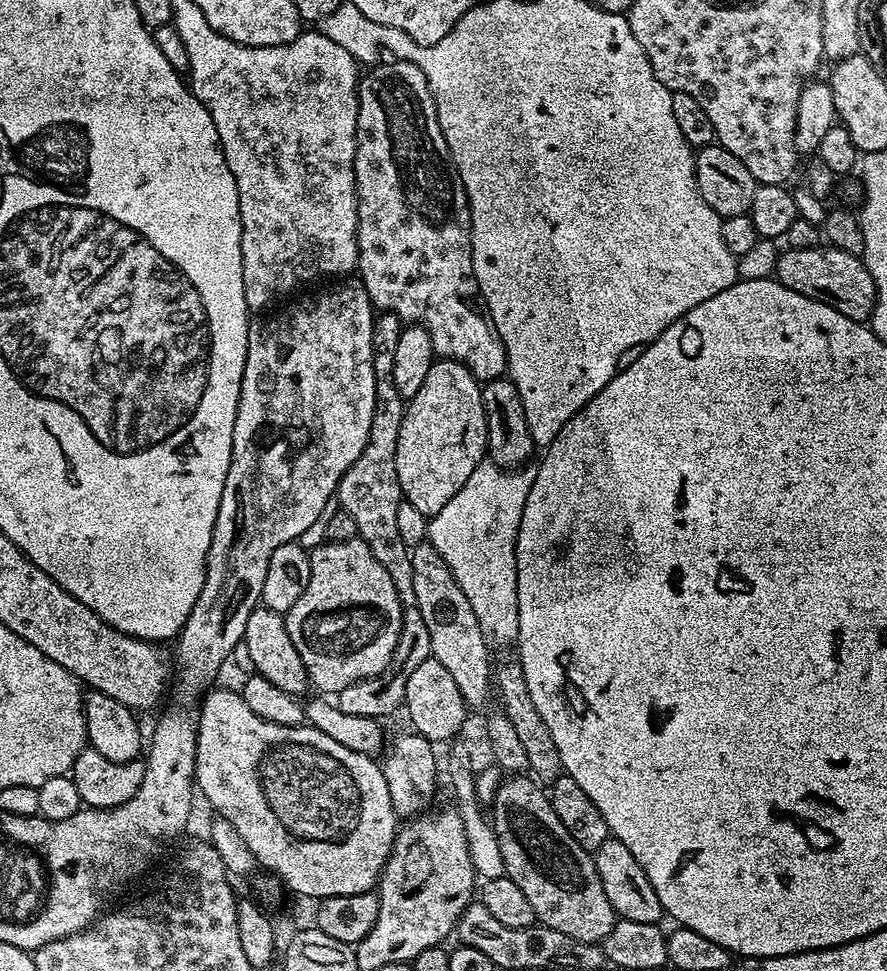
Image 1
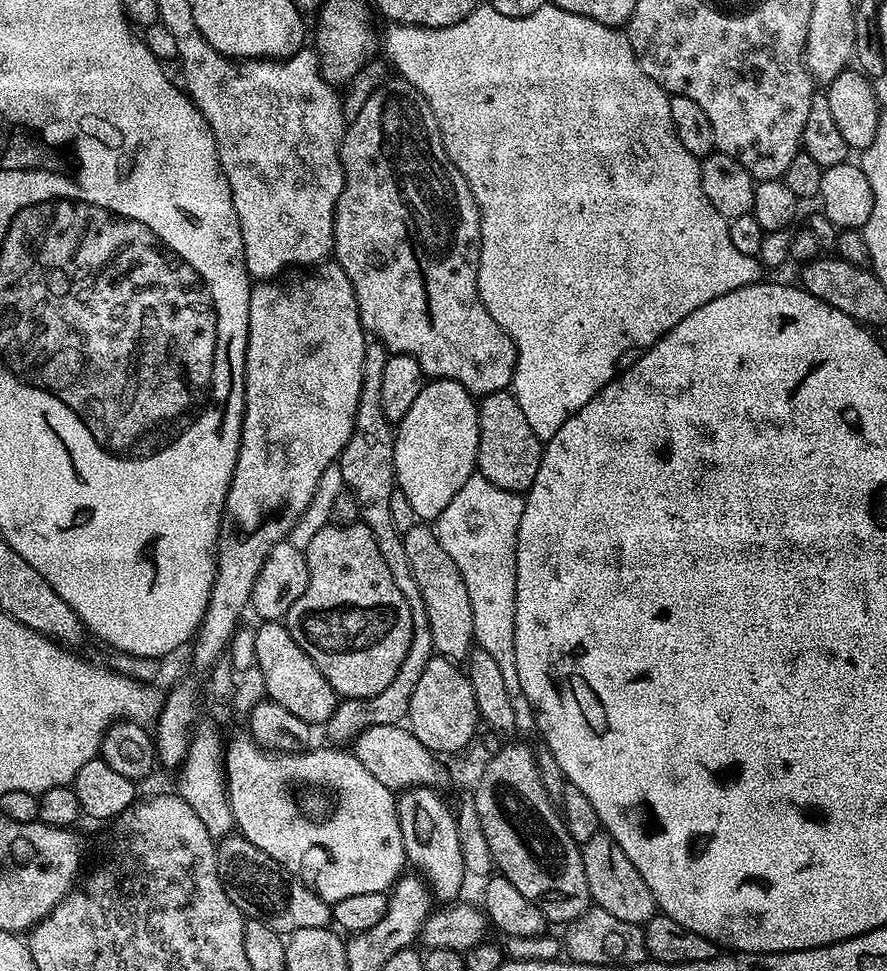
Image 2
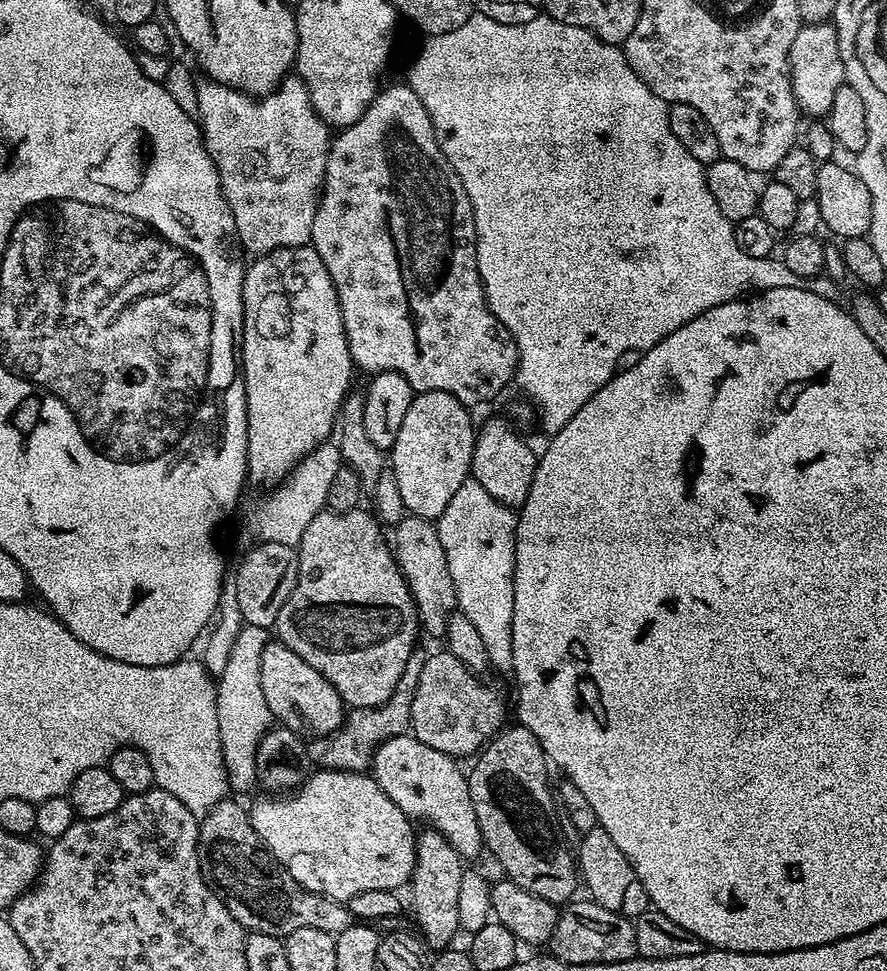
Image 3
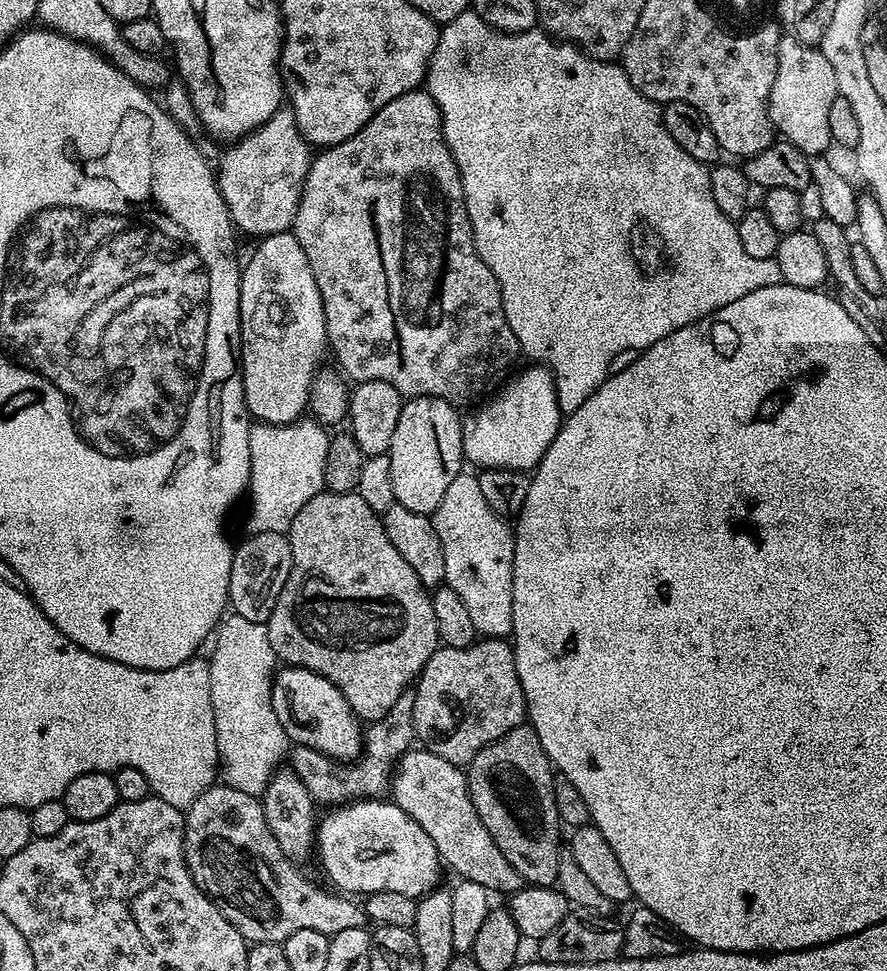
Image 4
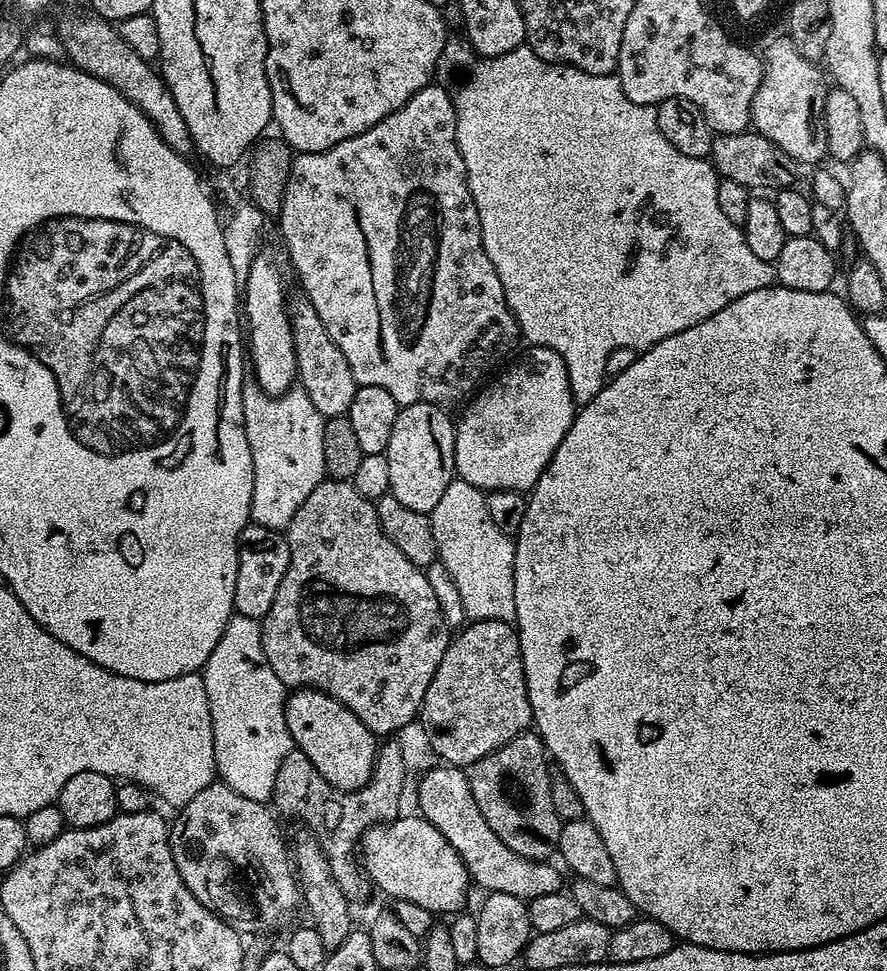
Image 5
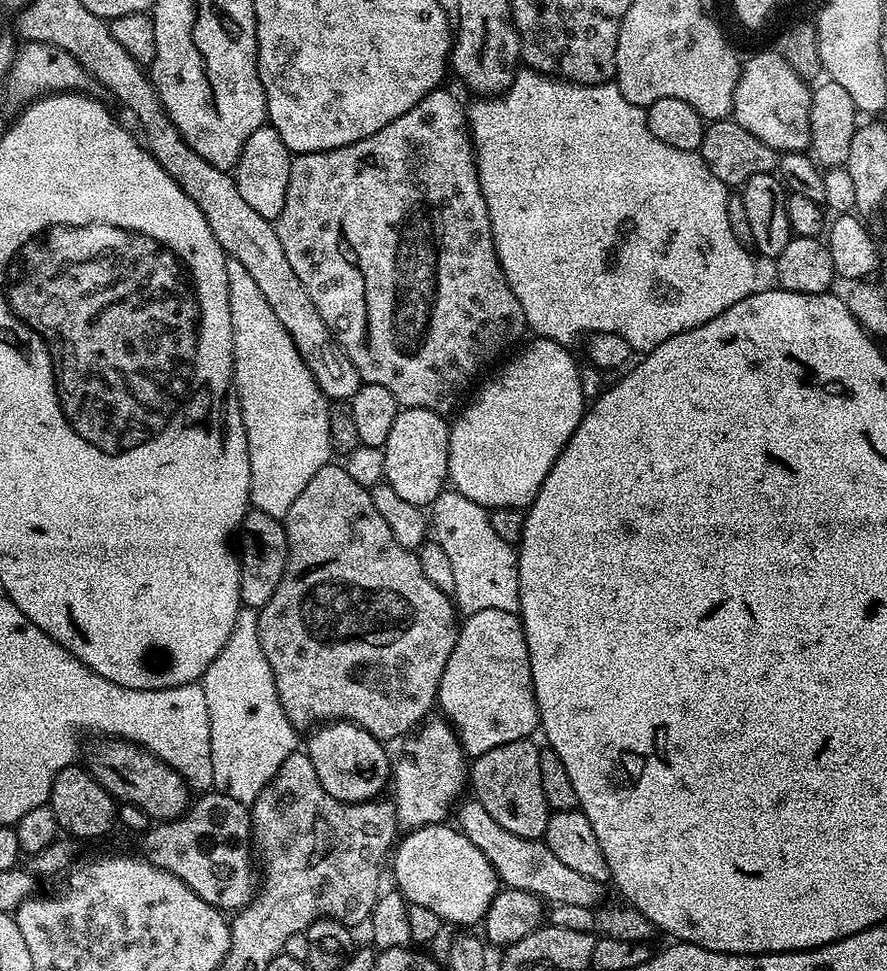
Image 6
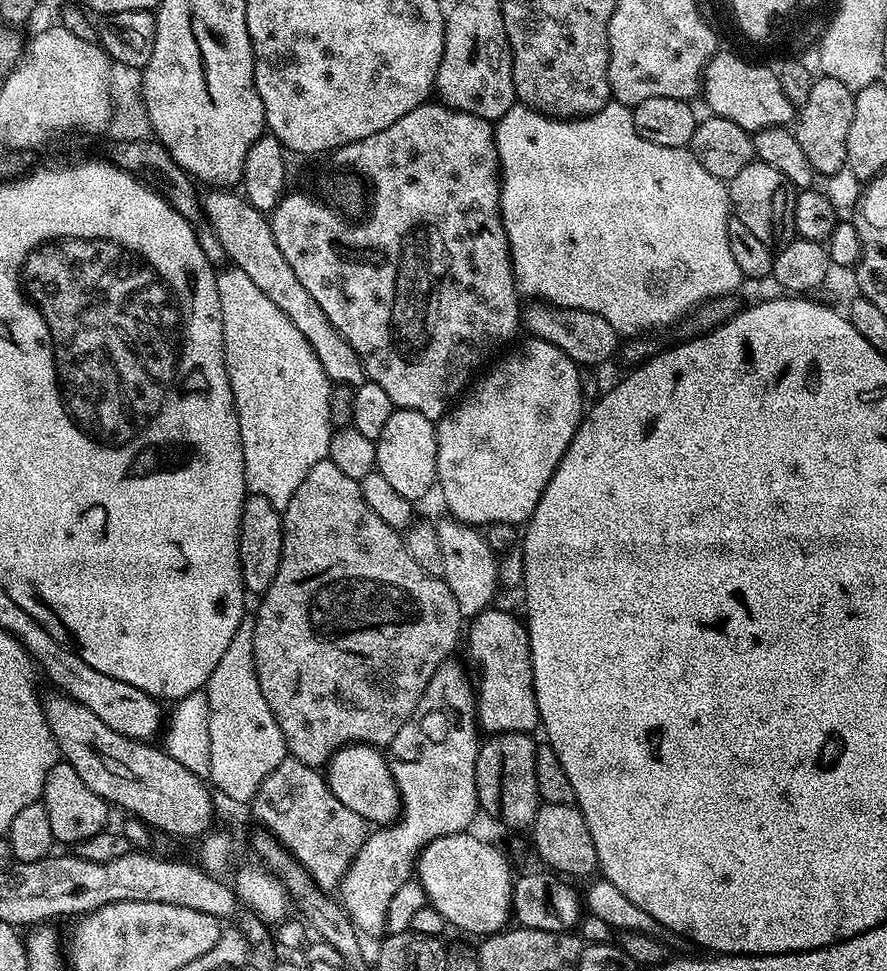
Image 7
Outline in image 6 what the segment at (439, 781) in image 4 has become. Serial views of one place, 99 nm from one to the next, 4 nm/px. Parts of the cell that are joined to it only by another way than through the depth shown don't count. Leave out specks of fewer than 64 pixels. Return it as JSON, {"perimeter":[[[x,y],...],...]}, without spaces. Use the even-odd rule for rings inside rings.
{"perimeter":[[[468,798],[465,804],[464,802],[465,800],[455,809],[455,827],[459,828],[466,838],[470,838],[470,842],[474,842],[474,846],[478,846],[482,854],[486,854],[490,866],[496,871],[497,881],[503,887],[526,890],[549,905],[565,904],[595,909],[605,903],[605,885],[594,878],[585,878],[583,874],[577,874],[571,866],[564,865],[544,845],[543,839],[518,838],[518,834],[510,834],[510,830],[502,830],[502,826],[498,826],[498,822],[494,822],[494,818],[486,814],[486,810],[475,798]]]}

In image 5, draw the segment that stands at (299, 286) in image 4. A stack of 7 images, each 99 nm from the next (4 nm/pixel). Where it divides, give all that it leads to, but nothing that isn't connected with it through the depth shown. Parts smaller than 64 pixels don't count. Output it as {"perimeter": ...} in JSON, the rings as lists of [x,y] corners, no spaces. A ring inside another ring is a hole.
{"perimeter":[[[257,251],[248,277],[242,281],[242,316],[246,321],[246,352],[250,357],[251,375],[253,372],[254,383],[272,396],[287,392],[297,379],[289,303],[290,295],[279,262],[270,253]]]}

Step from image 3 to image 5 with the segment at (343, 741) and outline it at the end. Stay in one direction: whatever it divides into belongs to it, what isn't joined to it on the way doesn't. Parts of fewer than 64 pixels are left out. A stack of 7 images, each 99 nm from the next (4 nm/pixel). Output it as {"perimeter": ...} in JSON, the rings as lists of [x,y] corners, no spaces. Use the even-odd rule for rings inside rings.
{"perimeter":[[[384,742],[379,745],[376,753],[376,770],[372,781],[353,792],[340,792],[334,786],[330,786],[330,782],[326,782],[326,778],[322,778],[322,774],[318,774],[318,770],[314,770],[314,762],[310,762],[310,758],[306,758],[306,754],[302,754],[298,750],[286,754],[286,758],[282,758],[282,767],[278,770],[278,778],[274,778],[274,790],[270,800],[275,811],[281,817],[293,816],[294,819],[301,820],[304,823],[303,827],[317,837],[329,860],[333,878],[340,884],[345,896],[349,898],[364,896],[367,894],[368,888],[370,889],[370,881],[364,875],[356,857],[360,840],[364,837],[365,832],[369,832],[370,829],[377,826],[391,824],[402,812],[400,803],[404,800],[404,779],[408,776],[408,764],[404,761],[403,750],[396,744],[388,743],[392,742]]]}

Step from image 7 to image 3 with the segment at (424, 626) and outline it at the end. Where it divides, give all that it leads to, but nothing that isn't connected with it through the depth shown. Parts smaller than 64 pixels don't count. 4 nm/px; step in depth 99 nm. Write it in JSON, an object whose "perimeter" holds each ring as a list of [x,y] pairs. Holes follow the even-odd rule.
{"perimeter":[[[360,506],[350,509],[348,512],[325,510],[316,515],[314,522],[310,522],[310,526],[306,526],[306,534],[302,534],[298,545],[300,557],[298,582],[294,586],[290,598],[286,598],[286,606],[282,606],[282,610],[278,610],[278,618],[274,625],[275,635],[276,632],[280,635],[277,636],[279,643],[290,646],[290,650],[294,650],[294,654],[298,654],[298,658],[302,658],[302,662],[310,662],[310,666],[314,666],[314,670],[318,670],[318,674],[322,674],[322,678],[326,678],[326,682],[330,682],[330,686],[334,686],[334,690],[338,690],[338,694],[349,709],[382,706],[382,702],[390,699],[394,694],[394,686],[398,686],[398,678],[402,678],[402,670],[406,670],[406,662],[410,662],[410,654],[417,647],[416,632],[421,631],[420,618],[416,613],[416,603],[412,601],[412,592],[408,588],[408,581],[400,572],[400,566],[386,539],[385,529],[371,511],[363,512],[363,510],[364,508]]]}

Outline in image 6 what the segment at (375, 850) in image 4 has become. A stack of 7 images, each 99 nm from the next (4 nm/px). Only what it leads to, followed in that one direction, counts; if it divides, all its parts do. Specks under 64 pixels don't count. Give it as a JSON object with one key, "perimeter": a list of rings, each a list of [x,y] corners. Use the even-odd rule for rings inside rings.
{"perimeter":[[[448,822],[418,828],[405,836],[408,837],[395,845],[390,856],[395,887],[405,900],[434,910],[441,921],[464,924],[460,926],[479,925],[498,891],[496,871],[490,866],[486,854]]]}

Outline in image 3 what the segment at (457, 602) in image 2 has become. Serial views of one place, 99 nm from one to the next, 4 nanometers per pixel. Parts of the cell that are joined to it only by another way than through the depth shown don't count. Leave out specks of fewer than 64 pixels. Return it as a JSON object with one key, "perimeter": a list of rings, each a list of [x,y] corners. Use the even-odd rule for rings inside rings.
{"perimeter":[[[406,514],[402,522],[394,526],[390,536],[390,547],[400,566],[400,572],[408,581],[412,592],[412,601],[416,603],[416,613],[420,618],[420,627],[426,633],[443,637],[446,622],[457,611],[454,578],[450,578],[450,565],[446,563],[446,550],[442,550],[442,538],[438,538],[438,530],[433,521]]]}

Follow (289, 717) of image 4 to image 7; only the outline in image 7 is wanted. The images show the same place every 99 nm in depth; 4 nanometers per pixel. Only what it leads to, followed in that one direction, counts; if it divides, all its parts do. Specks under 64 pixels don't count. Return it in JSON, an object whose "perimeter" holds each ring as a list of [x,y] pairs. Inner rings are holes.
{"perimeter":[[[345,744],[328,759],[326,779],[334,798],[338,798],[342,806],[350,806],[350,810],[367,820],[369,825],[387,826],[399,817],[400,791],[381,749],[373,748],[371,744]]]}

